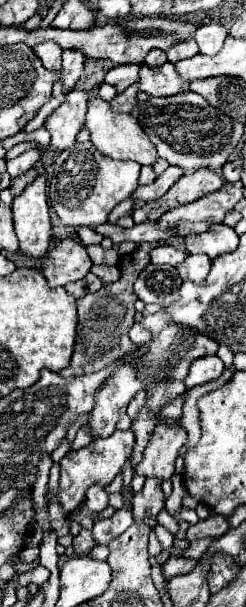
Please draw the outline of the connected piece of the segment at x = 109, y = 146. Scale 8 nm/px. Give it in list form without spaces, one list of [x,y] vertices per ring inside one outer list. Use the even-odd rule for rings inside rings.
[[[93,90],[91,98],[89,98],[89,110],[87,110],[85,124],[91,130],[91,142],[95,144],[95,148],[99,152],[103,152],[105,156],[109,156],[109,158],[115,158],[115,160],[135,160],[141,166],[153,166],[159,160],[157,150],[153,148],[151,140],[141,130],[139,122],[133,116],[129,116],[129,114],[115,114],[111,110],[109,102],[99,98],[97,90]]]

